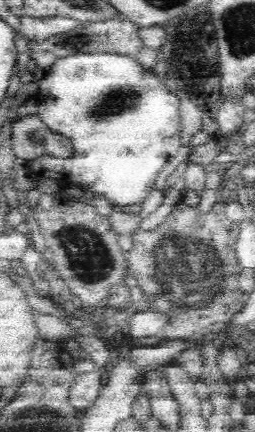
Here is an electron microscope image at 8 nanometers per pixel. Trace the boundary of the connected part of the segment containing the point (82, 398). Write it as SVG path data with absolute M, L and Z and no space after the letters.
M102 370L80 373L75 376L74 382L70 387L68 400L70 404L78 411L83 413L99 397L102 388L101 381Z

